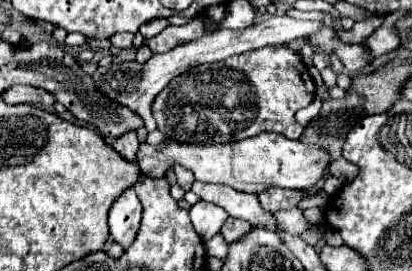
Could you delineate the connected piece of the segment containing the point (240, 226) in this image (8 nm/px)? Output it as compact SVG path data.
M227 217L225 225L221 227L221 235L227 243L235 243L239 241L239 237L245 237L245 233L249 233L249 229L253 229L253 225L249 225L249 221L241 221L235 217Z

